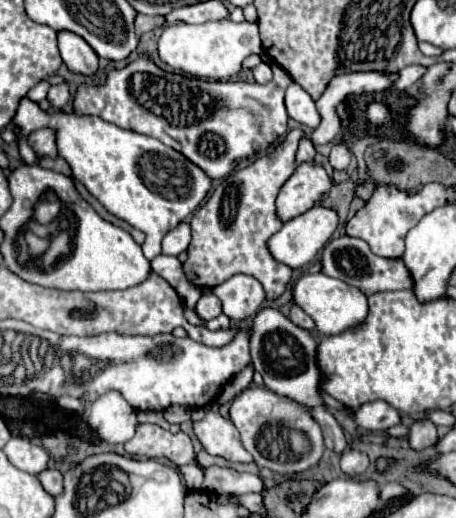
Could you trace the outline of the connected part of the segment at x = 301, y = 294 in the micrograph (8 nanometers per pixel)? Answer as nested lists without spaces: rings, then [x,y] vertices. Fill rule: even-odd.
[[[304,274],[294,286],[294,302],[312,316],[316,324],[316,332],[322,336],[340,334],[348,328],[358,328],[366,320],[368,314],[368,300],[362,290],[326,274]]]

